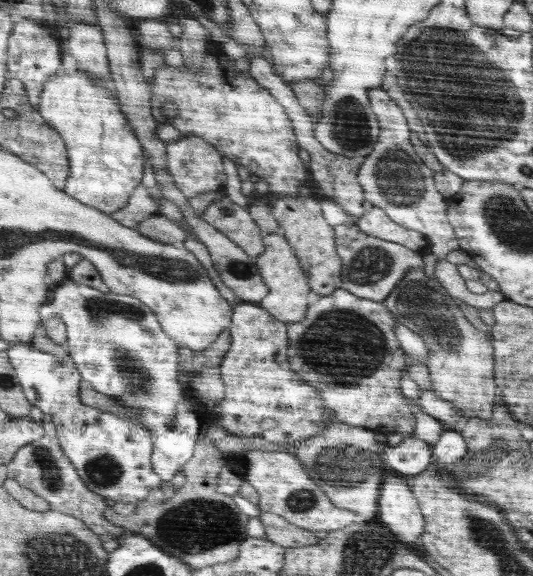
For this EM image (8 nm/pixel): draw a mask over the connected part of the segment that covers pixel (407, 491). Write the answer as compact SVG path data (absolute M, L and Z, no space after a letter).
M387 476L379 484L376 521L386 525L404 546L421 545L425 517L413 489L400 476Z

